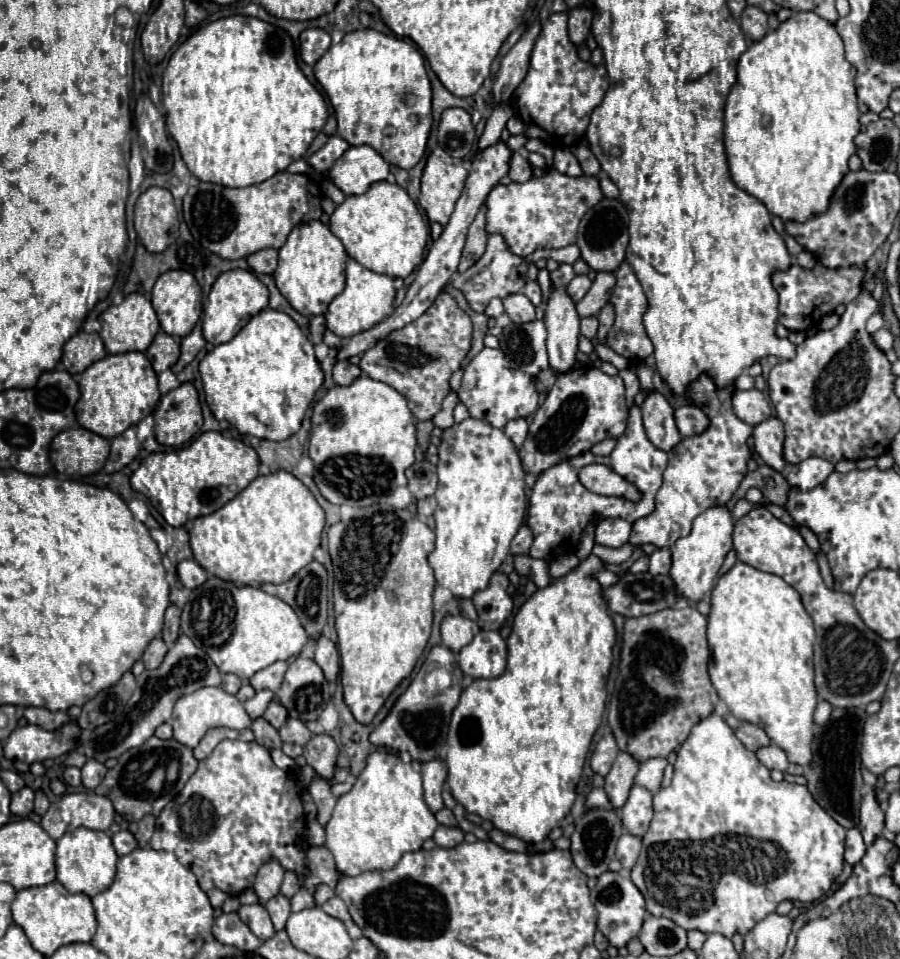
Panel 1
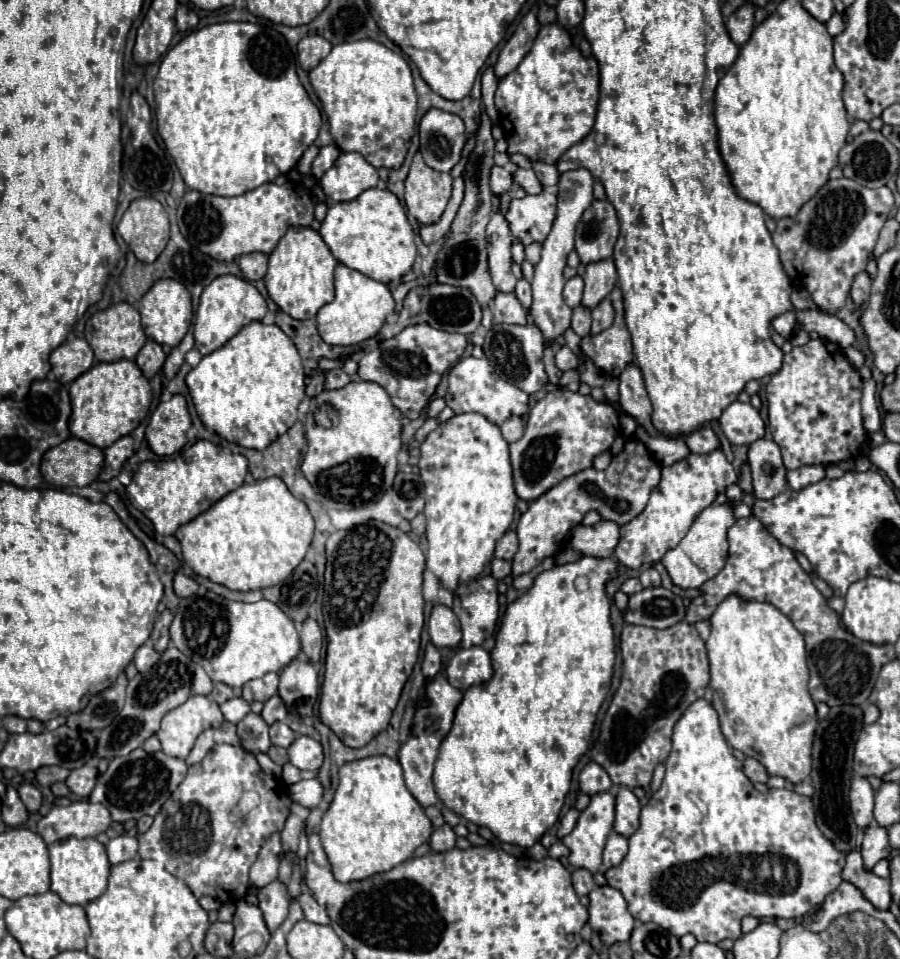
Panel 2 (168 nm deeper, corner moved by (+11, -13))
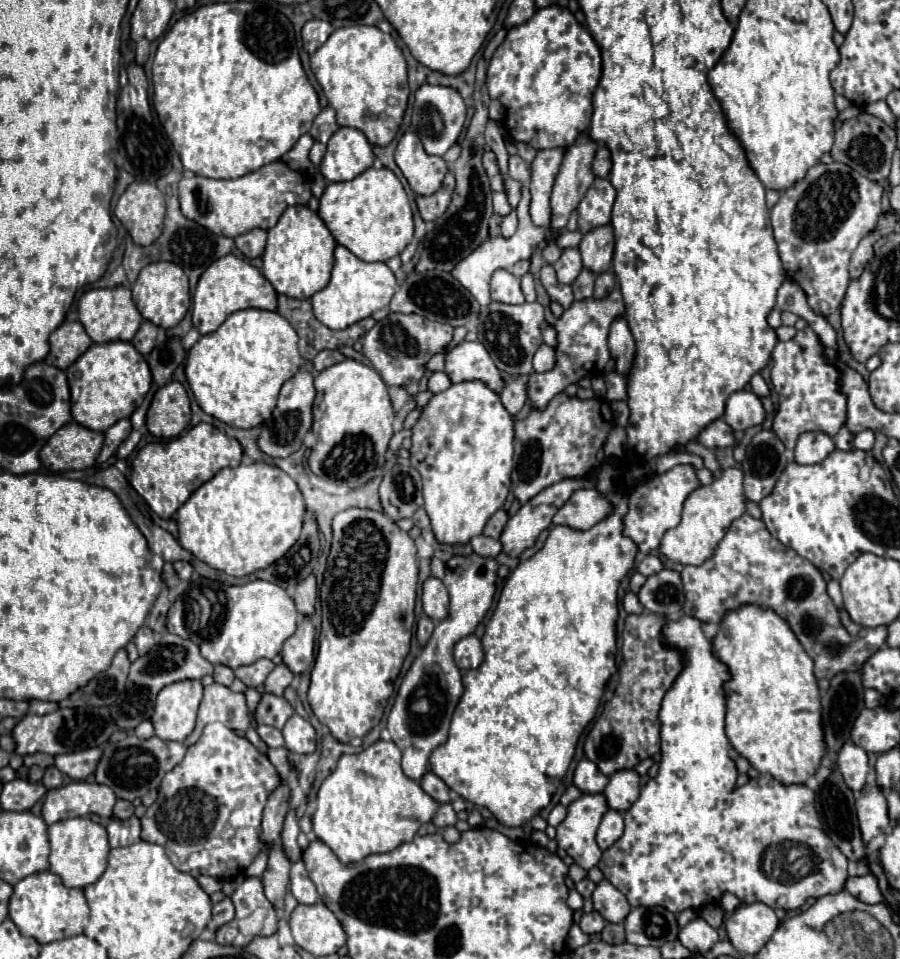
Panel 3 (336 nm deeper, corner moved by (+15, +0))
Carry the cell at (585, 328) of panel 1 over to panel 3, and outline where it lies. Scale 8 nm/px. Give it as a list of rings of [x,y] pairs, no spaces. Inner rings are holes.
[[[586,269],[578,275],[578,279],[576,279],[576,281],[574,281],[574,285],[572,285],[574,301],[584,301],[584,299],[590,299],[590,297],[592,297],[594,279],[596,279],[596,275],[594,275],[594,273],[590,273],[590,271],[586,271]]]

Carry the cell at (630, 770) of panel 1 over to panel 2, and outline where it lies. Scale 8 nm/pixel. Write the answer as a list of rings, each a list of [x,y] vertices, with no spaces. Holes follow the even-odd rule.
[[[602,792],[592,796],[586,810],[580,812],[576,828],[562,838],[570,850],[570,864],[574,868],[588,868],[596,874],[602,866],[602,850],[614,824],[614,796]]]

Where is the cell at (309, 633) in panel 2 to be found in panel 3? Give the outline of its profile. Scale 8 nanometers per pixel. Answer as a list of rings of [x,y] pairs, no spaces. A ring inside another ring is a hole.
[[[310,575],[308,579],[304,579],[304,583],[296,585],[294,605],[300,611],[300,615],[308,617],[314,613],[314,603],[316,603],[316,579],[314,575]]]

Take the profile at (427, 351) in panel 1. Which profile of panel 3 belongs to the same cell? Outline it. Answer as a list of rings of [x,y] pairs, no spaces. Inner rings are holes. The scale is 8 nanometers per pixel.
[[[390,313],[386,319],[378,321],[370,333],[366,333],[366,337],[362,339],[362,353],[388,387],[402,387],[422,379],[422,375],[426,373],[426,363],[436,353],[442,353],[452,341],[452,331],[452,325],[430,321],[422,315]],[[370,335],[374,335],[374,339]]]

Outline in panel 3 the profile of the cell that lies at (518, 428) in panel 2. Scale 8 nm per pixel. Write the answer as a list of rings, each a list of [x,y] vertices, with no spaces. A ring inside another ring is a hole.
[[[518,377],[506,379],[506,387],[500,393],[500,399],[502,399],[502,405],[506,407],[506,411],[512,417],[516,417],[526,403],[526,385]]]

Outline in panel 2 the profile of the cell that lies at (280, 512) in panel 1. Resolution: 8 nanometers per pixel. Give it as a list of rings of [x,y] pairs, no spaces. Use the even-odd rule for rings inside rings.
[[[266,478],[266,480],[256,480],[252,484],[242,484],[240,488],[228,492],[216,504],[212,504],[208,512],[202,512],[200,516],[196,516],[196,520],[190,520],[188,524],[180,526],[176,538],[182,544],[184,564],[192,572],[216,584],[222,584],[230,590],[246,592],[246,590],[270,588],[288,578],[292,570],[304,560],[306,550],[312,542],[312,534],[314,534],[314,520],[308,506],[296,496],[292,496],[288,486],[280,478]]]

